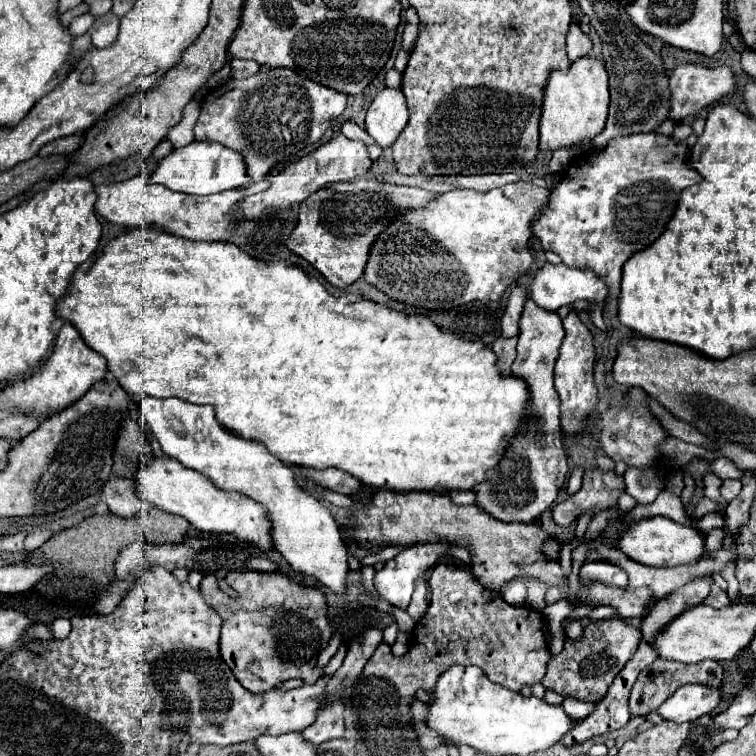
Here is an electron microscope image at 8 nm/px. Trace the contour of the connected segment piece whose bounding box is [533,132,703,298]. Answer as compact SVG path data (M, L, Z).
M629 134L609 140L605 150L589 152L581 158L581 166L573 170L551 192L549 206L535 220L533 232L541 240L545 250L551 250L563 258L563 264L573 268L589 268L601 276L609 286L609 298L619 296L623 264L639 250L653 244L673 218L679 194L701 182L703 178L687 166L687 142L675 140L663 134Z

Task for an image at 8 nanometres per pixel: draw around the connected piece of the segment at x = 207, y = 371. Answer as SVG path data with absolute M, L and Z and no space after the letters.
M131 228L127 230L125 234L121 234L119 238L113 238L97 256L95 256L95 262L91 264L91 270L89 270L89 260L79 264L71 282L69 282L69 288L65 292L65 296L61 296L61 300L57 302L57 316L63 318L65 322L73 324L79 334L83 336L83 340L89 344L89 348L93 348L95 352L99 352L105 360L107 360L107 370L115 376L115 380L129 392L129 394L139 394L139 396L155 396L155 398L181 398L181 400L187 400L187 402L193 402L193 404L211 404L215 408L215 416L219 412L219 424L225 426L227 430L233 430L235 434L247 438L247 440L259 440L267 446L267 450L271 454L275 454L279 460L287 462L287 464L297 464L297 466L305 466L305 468L317 468L317 470L325 470L325 468L339 468L343 472L349 472L351 476L355 476L357 480L361 480L363 484L367 486L375 486L375 488L387 488L387 490L395 490L395 492L409 492L409 490L435 490L435 488L447 488L447 490L471 490L475 484L483 482L485 480L485 472L489 468L493 468L499 458L503 456L509 440L515 436L515 432L519 432L519 426L523 424L523 412L527 408L527 402L529 402L529 388L523 380L515 378L515 376L501 376L499 370L497 370L497 356L493 354L491 348L487 348L483 342L473 342L473 340L463 340L459 338L457 334L453 332L447 332L447 330L441 330L439 326L435 326L427 316L421 316L421 314L411 314L411 316L405 316L403 312L399 310L393 310L389 308L387 304L377 304L377 302L371 302L371 300L365 300L365 298L355 298L351 300L351 294L343 294L343 296L331 296L315 278L309 278L301 268L297 266L287 266L285 262L261 262L261 260L255 260L253 256L249 256L247 252L239 250L235 244L231 242L193 242L187 238L179 238L179 236L173 236L169 232L163 232L159 228Z

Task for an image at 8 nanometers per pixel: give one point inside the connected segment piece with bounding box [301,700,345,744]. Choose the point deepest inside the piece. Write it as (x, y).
(330, 723)

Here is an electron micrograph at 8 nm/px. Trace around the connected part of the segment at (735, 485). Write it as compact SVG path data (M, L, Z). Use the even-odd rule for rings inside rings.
M723 480L721 484L721 496L731 502L741 492L741 480Z

